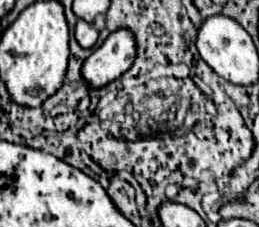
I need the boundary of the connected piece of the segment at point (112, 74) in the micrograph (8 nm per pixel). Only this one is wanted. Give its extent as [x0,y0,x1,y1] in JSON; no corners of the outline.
[81,28,137,88]

